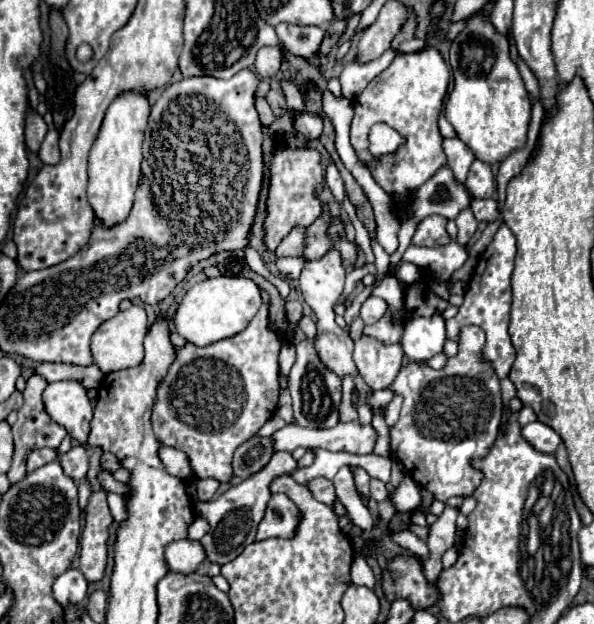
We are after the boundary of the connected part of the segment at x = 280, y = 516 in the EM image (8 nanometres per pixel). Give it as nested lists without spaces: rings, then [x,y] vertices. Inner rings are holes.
[[[274,493],[258,527],[258,541],[268,537],[292,537],[292,531],[296,531],[296,519],[300,519],[300,513],[288,495]]]

